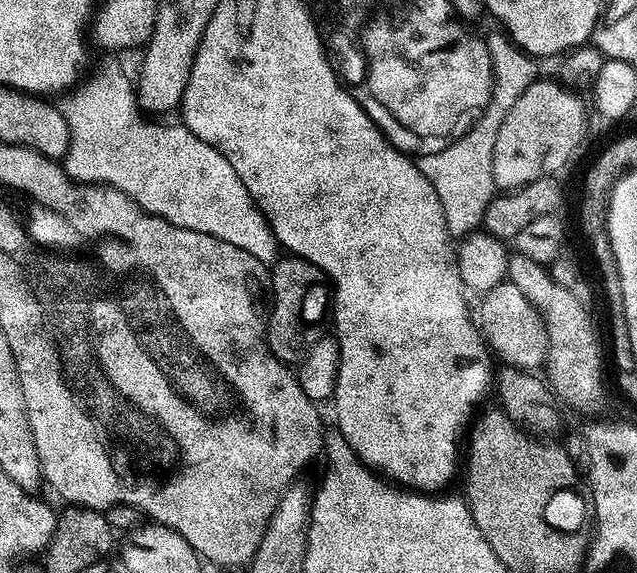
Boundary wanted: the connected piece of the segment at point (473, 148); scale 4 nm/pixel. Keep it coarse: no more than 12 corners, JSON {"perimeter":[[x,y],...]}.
{"perimeter":[[506,32],[485,37],[490,101],[475,127],[416,158],[455,239],[497,191],[493,150],[538,62]]}

